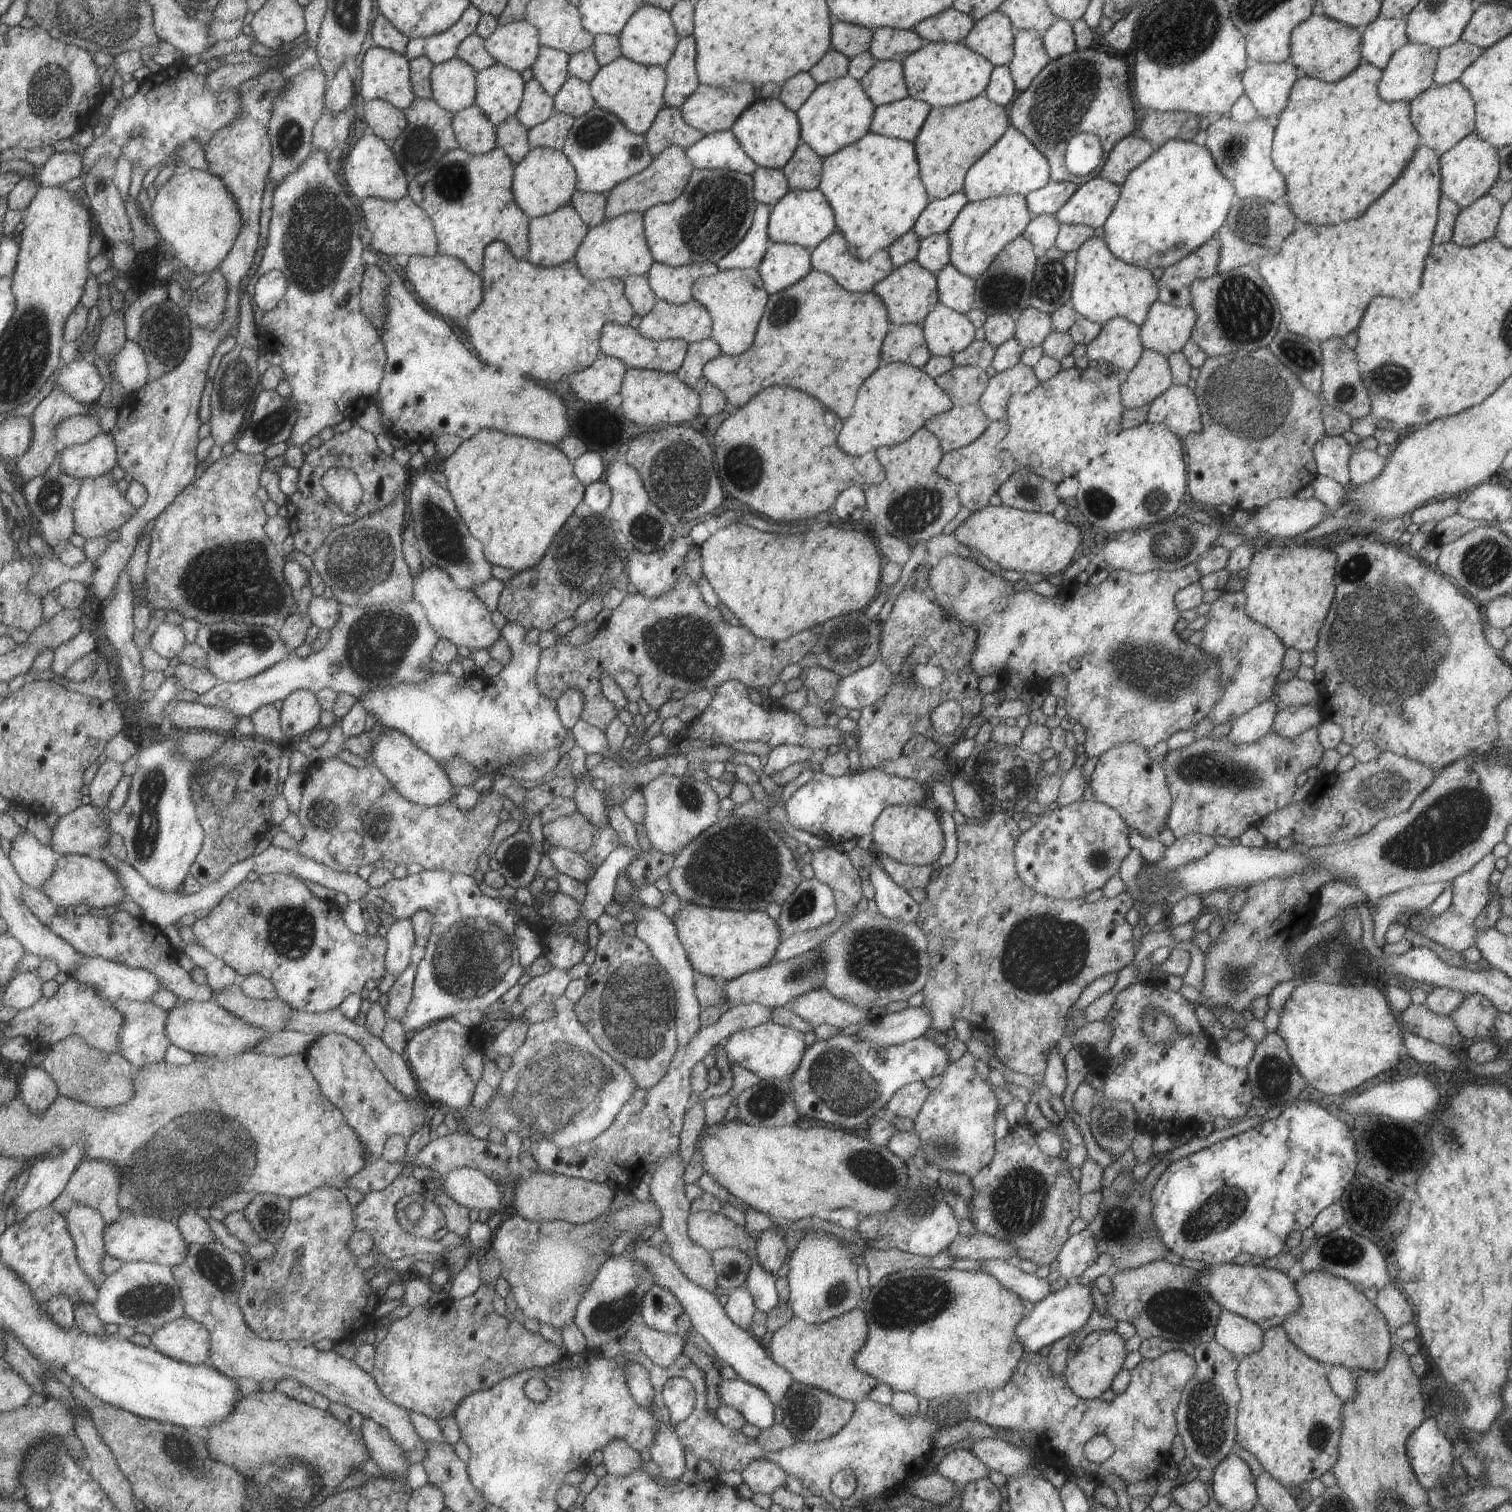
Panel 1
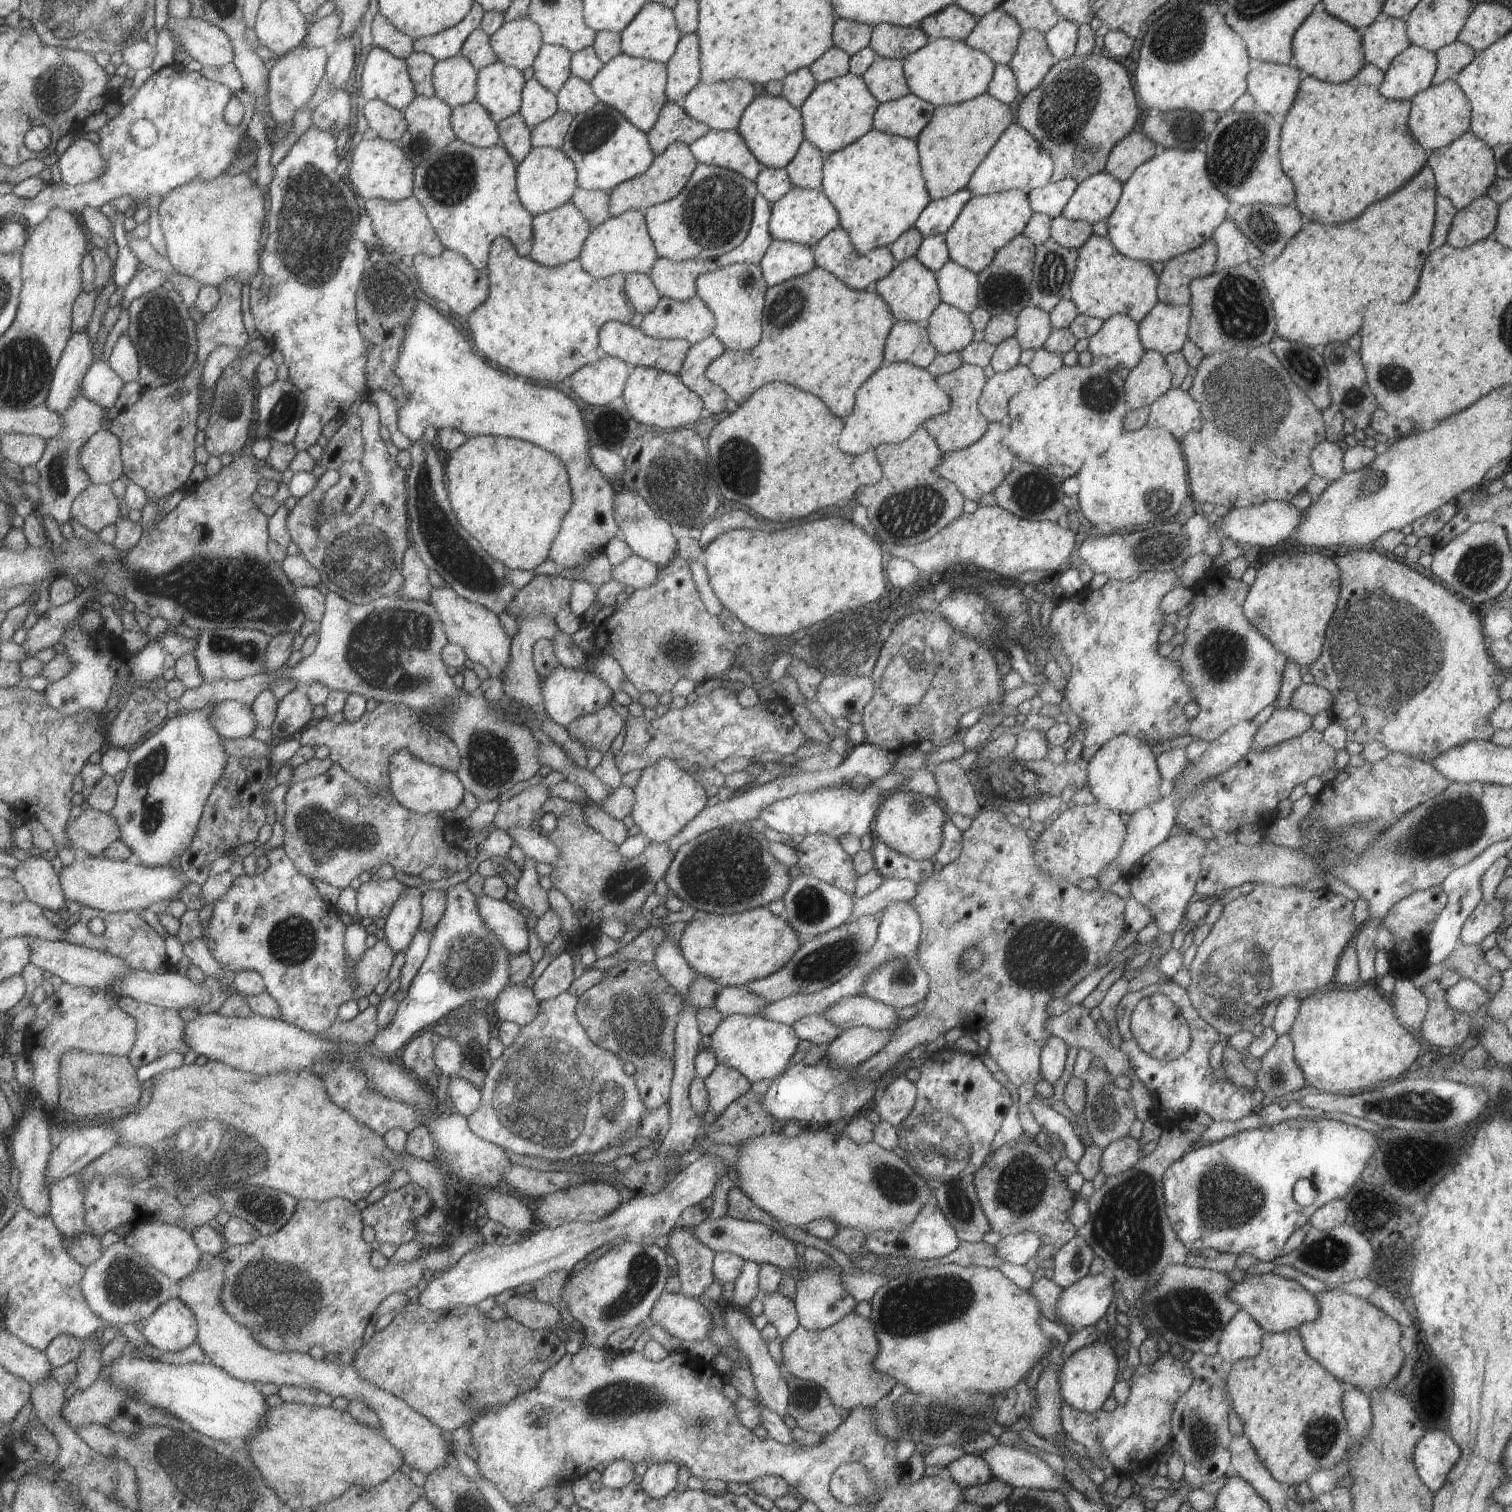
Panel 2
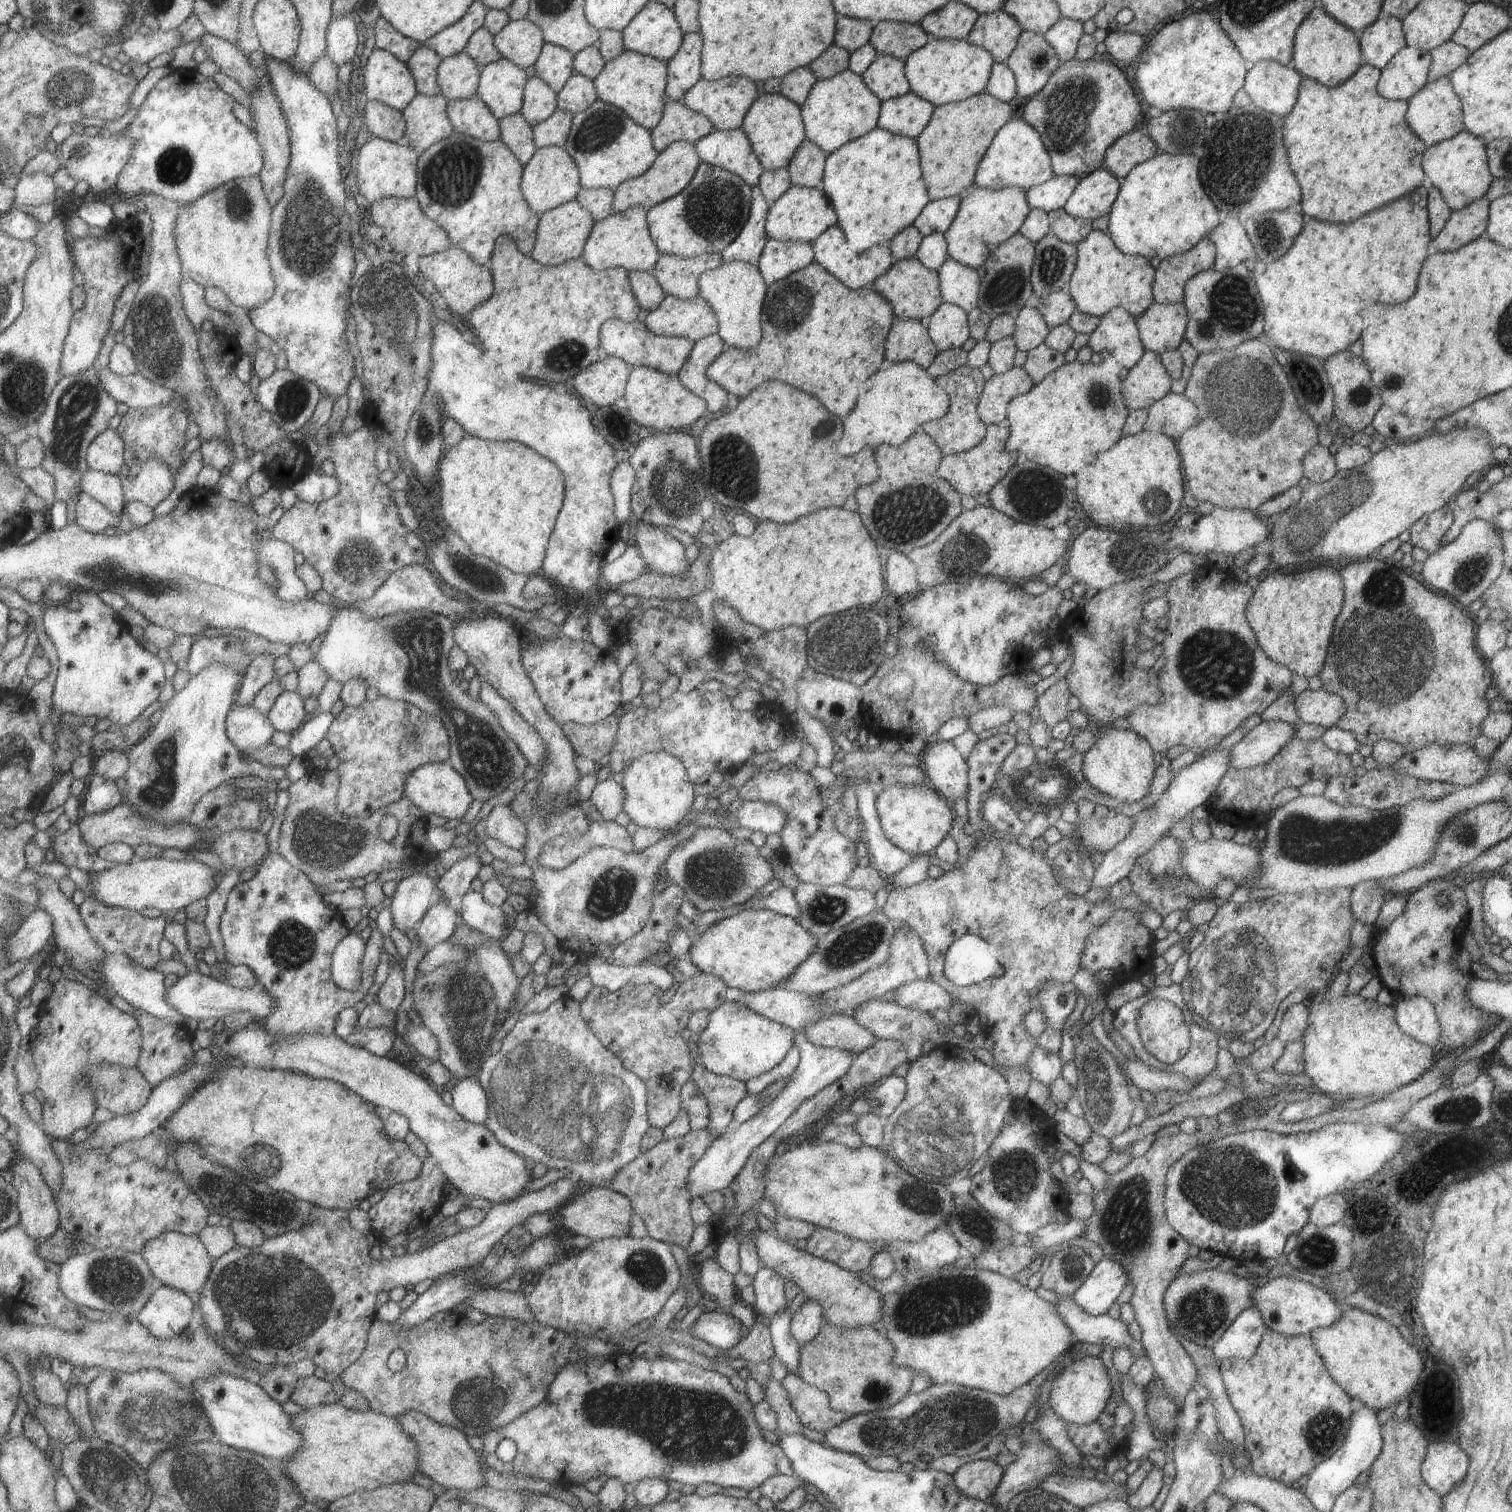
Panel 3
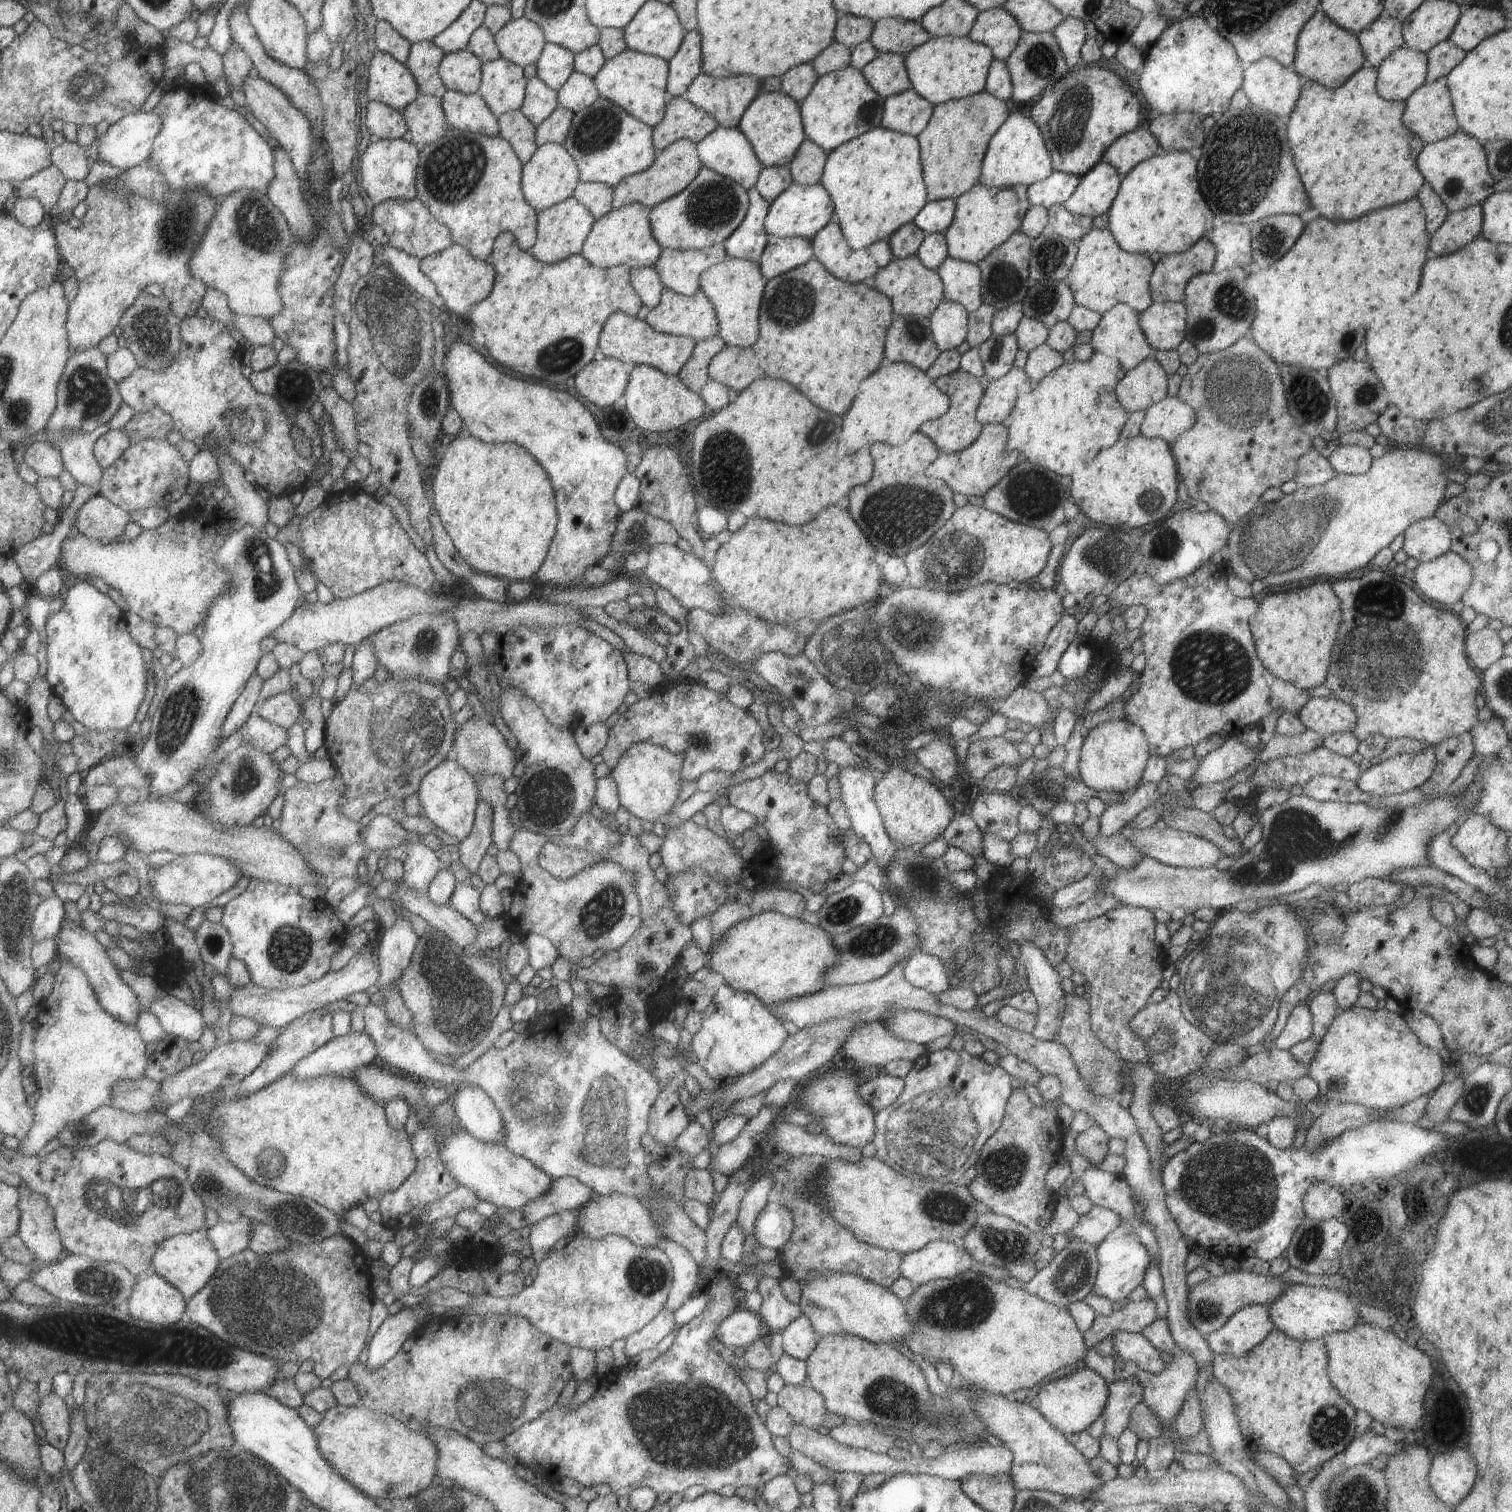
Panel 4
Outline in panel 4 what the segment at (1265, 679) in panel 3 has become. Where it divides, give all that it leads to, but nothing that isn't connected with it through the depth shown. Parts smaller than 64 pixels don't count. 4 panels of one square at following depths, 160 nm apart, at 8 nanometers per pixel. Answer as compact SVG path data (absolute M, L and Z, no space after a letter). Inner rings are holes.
M1205 562L1203 565L1200 565L1199 568L1193 570L1191 575L1159 585L1152 581L1150 577L1145 576L1143 572L1138 571L1130 578L1123 580L1123 582L1107 596L1107 599L1111 602L1111 608L1140 605L1143 606L1147 612L1145 621L1139 626L1140 636L1138 637L1142 643L1142 648L1139 652L1141 652L1146 659L1145 667L1141 674L1142 683L1138 691L1124 702L1123 718L1129 724L1138 726L1143 731L1148 742L1148 753L1150 756L1165 757L1170 755L1174 750L1179 750L1179 748L1183 748L1184 746L1194 747L1198 742L1203 740L1203 738L1209 738L1209 736L1213 736L1213 734L1218 734L1223 738L1231 734L1238 736L1248 724L1255 723L1259 725L1261 718L1268 712L1271 712L1271 710L1282 708L1282 712L1287 711L1297 714L1298 710L1310 699L1306 690L1300 690L1287 681L1280 680L1277 676L1271 675L1271 672L1263 667L1261 660L1256 656L1254 639L1252 638L1250 627L1248 626L1250 617L1254 616L1255 612L1257 612L1258 604L1253 597L1238 598L1233 596L1227 589L1227 576L1225 576L1225 573L1226 572L1220 569L1220 564L1215 565Z

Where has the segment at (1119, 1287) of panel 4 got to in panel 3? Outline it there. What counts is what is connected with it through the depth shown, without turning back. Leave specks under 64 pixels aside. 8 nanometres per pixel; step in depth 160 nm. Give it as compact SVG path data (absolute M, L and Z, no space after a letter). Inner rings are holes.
M1103 1256L1071 1298L1074 1304L1091 1316L1106 1314L1128 1280L1123 1264Z

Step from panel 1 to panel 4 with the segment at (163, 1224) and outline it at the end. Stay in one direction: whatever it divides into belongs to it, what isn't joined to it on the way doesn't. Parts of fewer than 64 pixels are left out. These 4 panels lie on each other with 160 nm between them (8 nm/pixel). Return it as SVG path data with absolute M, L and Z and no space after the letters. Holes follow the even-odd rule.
M203 1226L191 1233L171 1235L167 1240L158 1244L151 1260L151 1270L174 1285L185 1301L190 1299L211 1278L220 1261L215 1248L207 1238L206 1230L207 1228Z

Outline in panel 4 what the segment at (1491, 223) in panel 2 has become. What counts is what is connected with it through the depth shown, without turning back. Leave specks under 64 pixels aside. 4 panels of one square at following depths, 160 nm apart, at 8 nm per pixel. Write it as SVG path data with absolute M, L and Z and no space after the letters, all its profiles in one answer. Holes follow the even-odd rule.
M1481 203L1449 212L1441 226L1429 236L1428 248L1435 256L1448 255L1463 248L1479 236L1482 218Z

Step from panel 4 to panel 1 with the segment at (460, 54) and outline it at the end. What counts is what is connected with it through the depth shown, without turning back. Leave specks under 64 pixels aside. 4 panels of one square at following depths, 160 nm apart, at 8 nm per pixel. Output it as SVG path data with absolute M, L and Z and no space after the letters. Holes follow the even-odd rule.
M456 56L433 65L430 72L432 99L443 110L456 113L474 103L474 70Z

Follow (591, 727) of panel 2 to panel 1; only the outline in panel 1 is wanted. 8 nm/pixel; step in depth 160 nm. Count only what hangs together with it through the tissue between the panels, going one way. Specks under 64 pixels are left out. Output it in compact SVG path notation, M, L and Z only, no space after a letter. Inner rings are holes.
M683 572L679 575L679 578L675 581L675 584L666 592L663 593L660 597L655 599L650 599L644 597L642 594L632 591L626 591L626 595L622 598L618 607L612 610L610 617L605 621L605 624L602 625L599 630L596 632L595 636L587 643L581 643L578 645L562 645L551 643L550 647L543 648L540 651L538 658L538 668L535 671L535 684L538 685L538 691L542 693L543 696L550 697L553 700L557 700L557 697L566 689L577 689L584 700L583 707L580 712L580 719L587 722L591 726L600 728L604 732L604 728L611 722L612 718L619 716L620 712L603 696L603 693L600 689L600 678L601 675L614 676L621 671L632 672L638 680L640 687L642 688L642 698L646 701L651 710L657 710L666 700L667 694L672 690L681 690L685 694L689 692L697 692L698 690L708 690L713 694L716 686L719 686L722 682L725 681L739 681L741 684L744 684L749 689L756 688L769 688L774 682L777 682L779 678L779 672L785 668L788 664L793 664L799 662L803 656L809 653L813 646L815 646L818 636L815 632L811 632L810 629L803 629L797 634L791 635L789 638L786 638L782 641L774 641L771 639L762 639L756 637L754 634L751 634L747 628L743 627L741 624L732 626L727 621L721 617L719 609L717 607L711 608L702 598L698 589L698 586L690 579L690 576Z

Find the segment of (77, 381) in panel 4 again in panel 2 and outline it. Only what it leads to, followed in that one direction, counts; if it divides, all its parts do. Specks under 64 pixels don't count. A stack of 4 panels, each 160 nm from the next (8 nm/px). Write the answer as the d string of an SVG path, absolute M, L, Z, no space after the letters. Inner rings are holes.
M81 390L73 406L61 414L64 418L63 432L55 438L46 440L46 451L36 464L42 476L37 485L42 494L40 505L37 508L37 513L41 516L54 518L61 525L68 523L73 517L72 508L75 500L92 483L89 474L85 472L81 464L81 448L103 428L101 424L106 418L107 412L108 410L104 409L99 403L85 397Z

